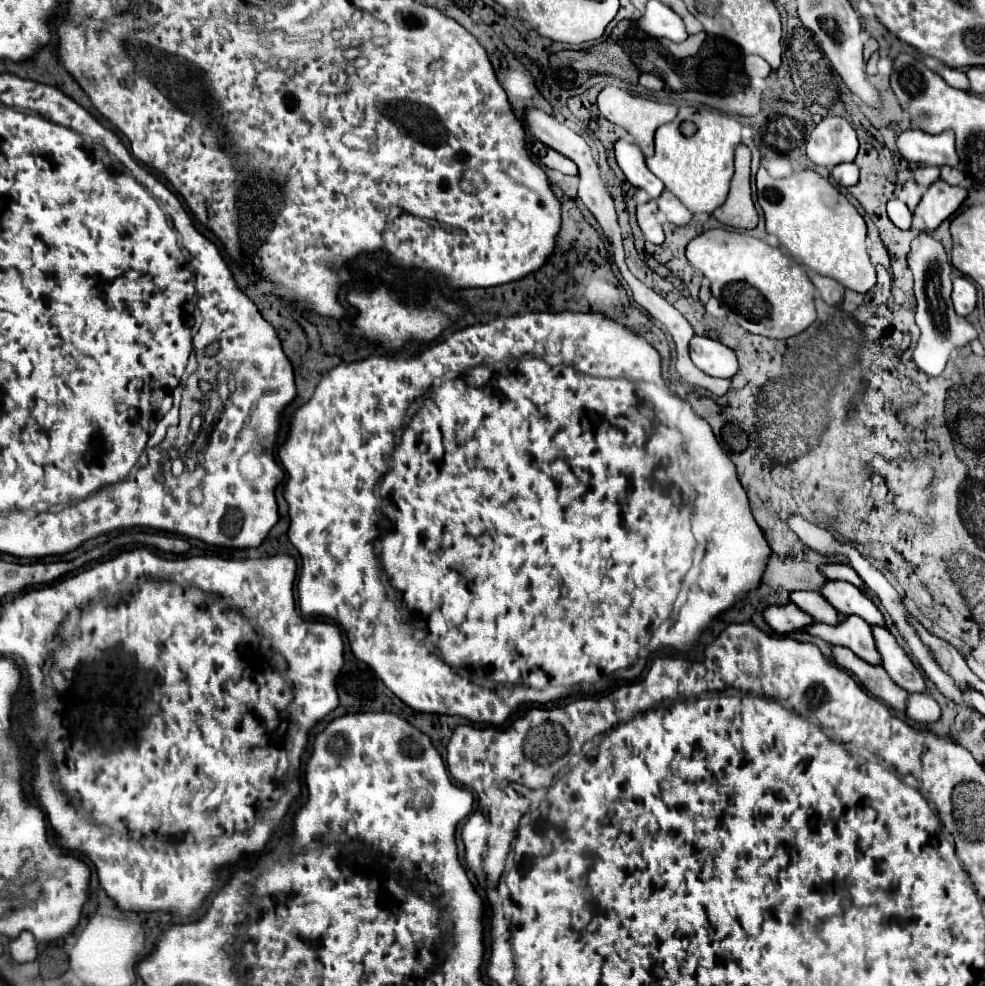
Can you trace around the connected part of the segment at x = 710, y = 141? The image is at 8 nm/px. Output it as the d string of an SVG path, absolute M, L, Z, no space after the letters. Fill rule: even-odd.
M680 107L678 117L656 131L656 153L646 159L646 165L692 213L712 213L728 197L734 175L734 145L740 143L740 131L742 125L732 115L704 107ZM684 121L692 121L696 127L688 137L680 131Z

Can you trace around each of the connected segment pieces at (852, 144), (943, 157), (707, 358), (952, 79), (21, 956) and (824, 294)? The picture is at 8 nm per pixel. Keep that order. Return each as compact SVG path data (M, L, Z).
M824 117L812 131L806 145L806 155L812 163L834 167L854 161L858 153L856 131L844 117Z
M902 131L898 141L898 151L906 161L920 165L958 165L958 155L954 149L954 133L944 131L940 135L928 135L924 131Z
M694 335L690 341L690 357L698 369L702 369L712 377L730 379L738 371L738 361L734 351L730 351L730 347L710 337Z
M940 65L938 67L938 73L952 85L952 87L958 87L958 89L964 89L968 91L968 81L966 81L966 75L958 69L952 69L952 67L946 67L946 65Z
M30 931L20 933L20 937L12 939L10 943L10 955L18 963L28 963L38 957L38 943Z
M814 275L814 277L812 277L812 283L814 283L814 287L818 289L820 297L822 297L828 305L840 305L840 303L842 303L842 299L844 299L844 287L842 287L838 281L834 281L834 279L830 279L830 277Z

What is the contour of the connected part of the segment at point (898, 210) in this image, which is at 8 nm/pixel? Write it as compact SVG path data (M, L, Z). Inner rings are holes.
M894 199L888 203L888 217L890 221L900 227L900 229L910 229L910 223L912 223L912 213L910 209L906 207L906 203Z

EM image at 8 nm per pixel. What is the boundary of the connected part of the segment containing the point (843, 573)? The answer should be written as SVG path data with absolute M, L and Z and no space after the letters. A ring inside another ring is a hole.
M826 563L826 565L820 565L820 573L822 573L826 579L850 581L850 583L856 585L858 589L864 589L862 579L858 577L858 573L856 573L850 565L842 565L842 563Z

